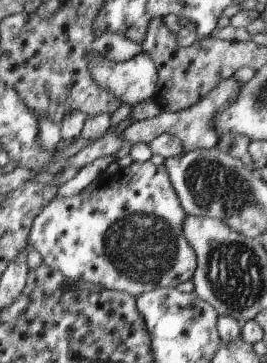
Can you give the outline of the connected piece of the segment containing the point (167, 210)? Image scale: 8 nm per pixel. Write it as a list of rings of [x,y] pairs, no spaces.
[[[149,160],[143,163],[132,161],[129,166],[87,185],[77,195],[53,197],[32,219],[28,246],[39,252],[43,264],[53,271],[60,271],[67,279],[82,279],[137,297],[155,288],[175,288],[192,278],[196,259],[182,233],[185,216],[165,166],[155,166]]]

